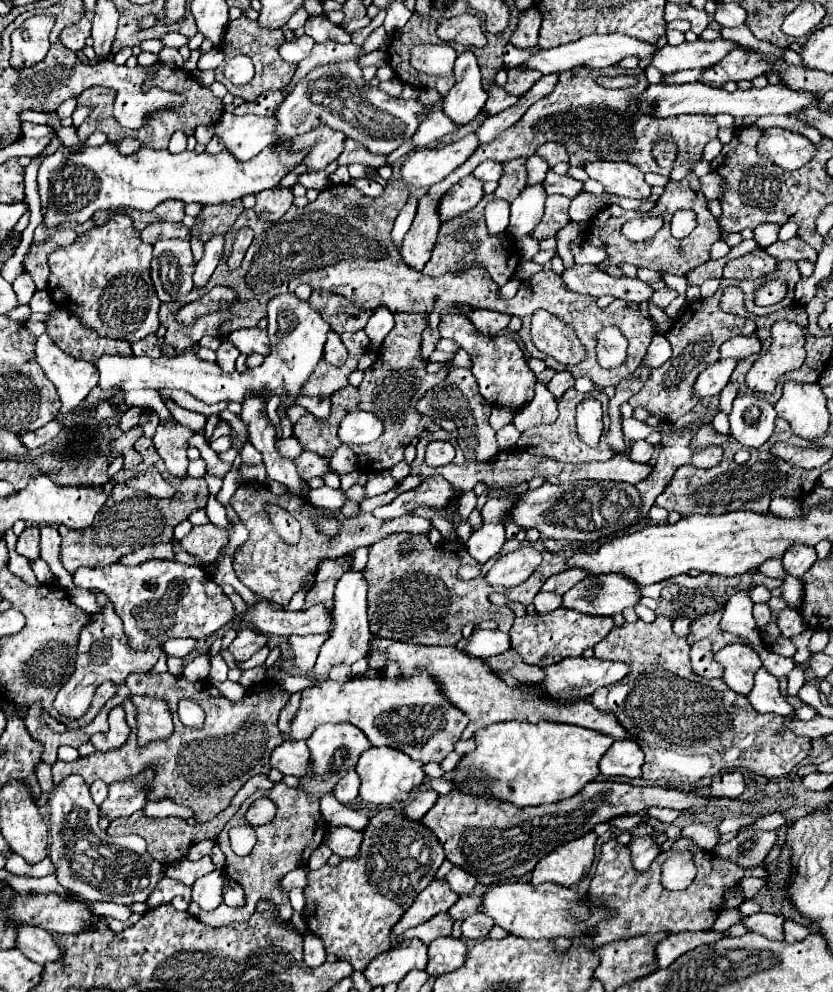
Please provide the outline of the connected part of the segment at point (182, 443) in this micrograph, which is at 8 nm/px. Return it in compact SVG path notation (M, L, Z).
M170 419L156 427L156 435L152 439L158 455L166 463L166 469L178 479L186 477L186 467L188 467L186 451L188 451L188 441L192 435L196 435L196 431Z

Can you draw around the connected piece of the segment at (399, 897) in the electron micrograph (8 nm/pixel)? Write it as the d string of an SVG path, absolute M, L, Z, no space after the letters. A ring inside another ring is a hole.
M384 809L370 819L370 825L364 831L364 843L360 853L352 859L342 859L338 867L324 865L322 869L310 871L310 885L304 889L306 893L306 909L304 919L312 933L316 933L324 945L326 953L334 953L338 959L348 961L356 971L364 971L368 963L390 949L390 927L398 923L398 919L406 913L406 907L414 903L418 893L426 889L444 861L444 851L430 835L430 829L422 827L420 821L406 819L400 809Z

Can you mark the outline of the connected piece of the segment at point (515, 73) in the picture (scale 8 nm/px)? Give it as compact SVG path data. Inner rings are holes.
M508 69L508 83L506 83L506 91L510 95L522 97L538 79L542 77L540 71L520 71L520 69Z

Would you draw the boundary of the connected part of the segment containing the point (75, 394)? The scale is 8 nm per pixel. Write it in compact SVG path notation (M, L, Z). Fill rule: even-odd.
M48 333L38 337L36 357L46 377L58 389L58 395L62 401L58 419L70 415L86 399L86 395L98 385L96 365L84 359L70 357L68 353L56 347L56 343L50 339Z

